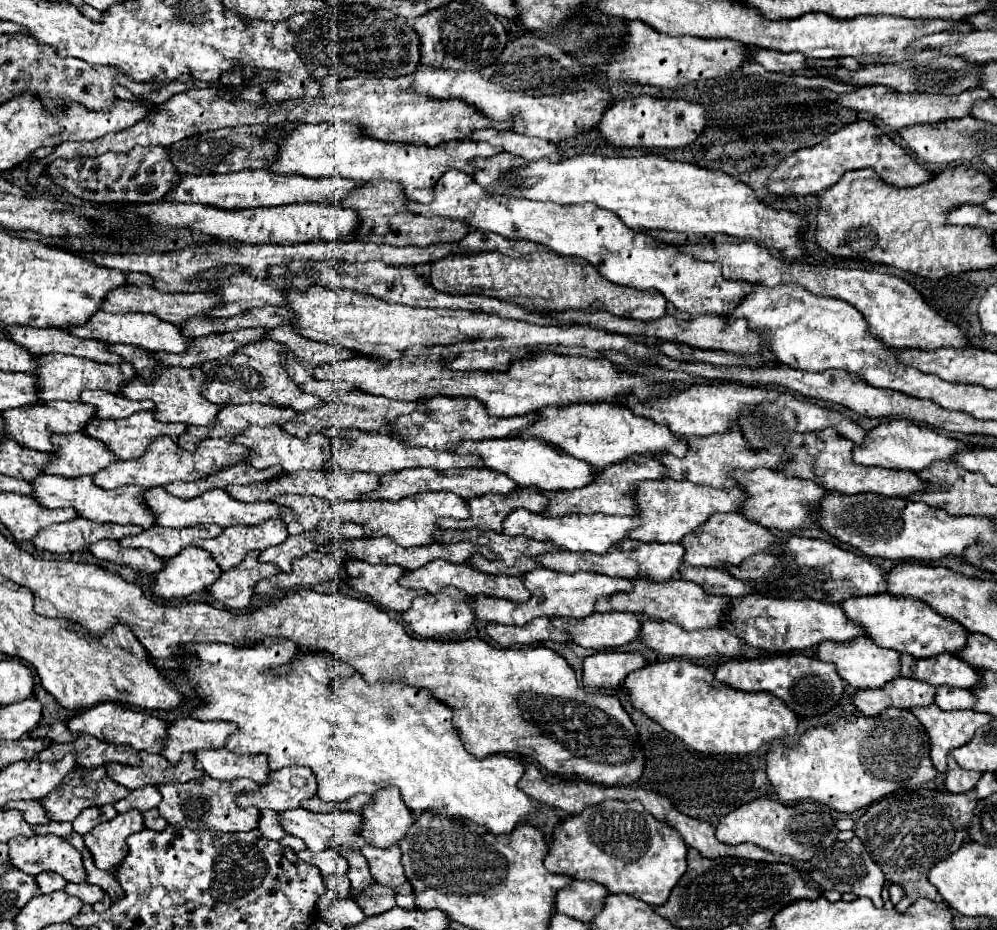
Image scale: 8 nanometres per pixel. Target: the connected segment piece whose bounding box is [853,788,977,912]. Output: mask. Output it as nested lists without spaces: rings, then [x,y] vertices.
[[[901,788],[873,802],[857,820],[853,832],[865,844],[867,854],[881,866],[891,884],[905,890],[905,898],[894,906],[895,910],[904,912],[917,898],[939,898],[937,888],[927,878],[929,868],[961,848],[963,828],[967,828],[975,804],[975,790],[953,794],[929,788]]]

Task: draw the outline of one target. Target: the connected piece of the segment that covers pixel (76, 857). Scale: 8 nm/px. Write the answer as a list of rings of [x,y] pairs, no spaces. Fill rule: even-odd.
[[[17,836],[7,842],[9,862],[25,874],[55,872],[67,882],[85,882],[81,854],[59,836]]]

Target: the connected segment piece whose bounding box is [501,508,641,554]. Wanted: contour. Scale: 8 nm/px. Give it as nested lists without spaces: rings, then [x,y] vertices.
[[[525,508],[513,510],[503,522],[503,534],[507,536],[529,536],[533,540],[543,540],[543,542],[553,542],[559,548],[573,550],[573,552],[595,552],[603,554],[607,548],[619,540],[625,538],[625,534],[631,528],[637,528],[641,522],[633,516],[605,516],[605,514],[575,514],[575,516],[559,516],[559,518],[547,518],[541,514],[533,514]]]

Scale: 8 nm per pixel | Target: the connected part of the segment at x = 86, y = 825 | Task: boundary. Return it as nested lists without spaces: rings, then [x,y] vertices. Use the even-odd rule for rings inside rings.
[[[93,806],[89,810],[83,810],[75,820],[73,820],[73,830],[77,834],[85,834],[89,830],[93,830],[97,824],[111,820],[113,816],[117,816],[113,806]]]

